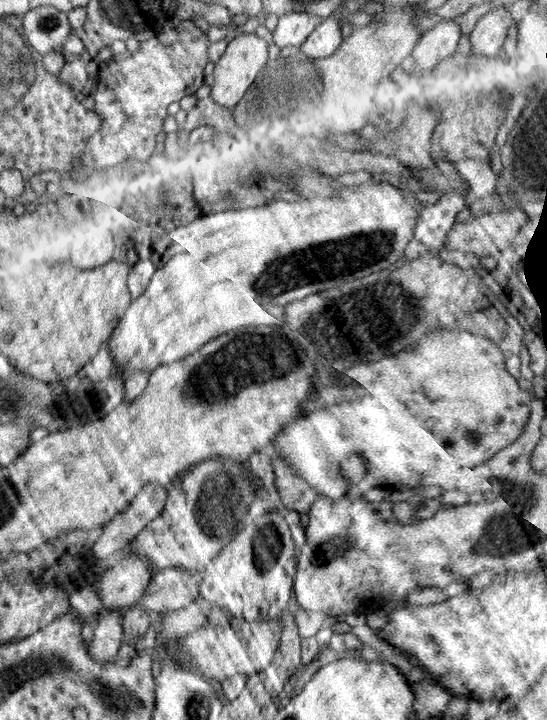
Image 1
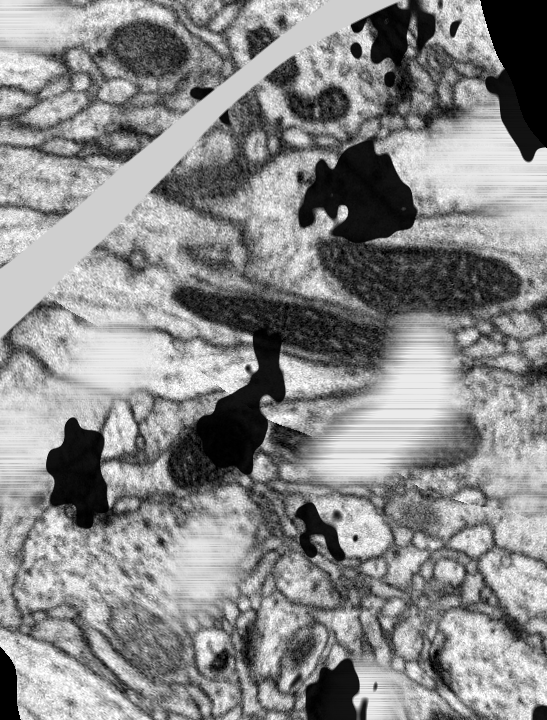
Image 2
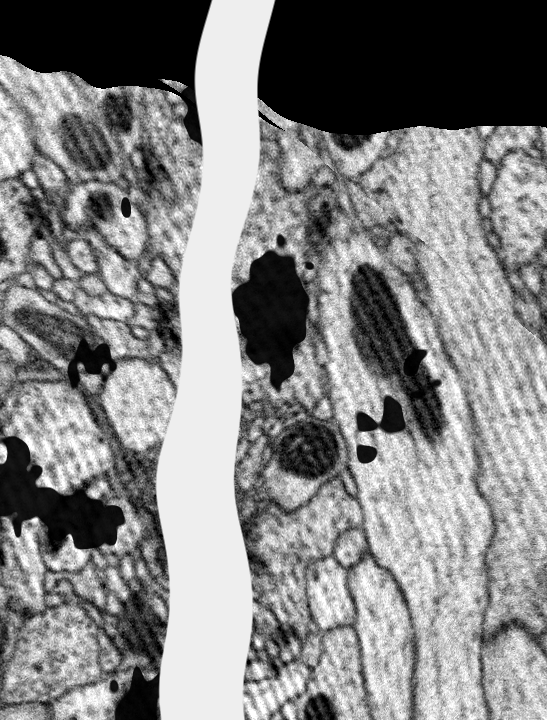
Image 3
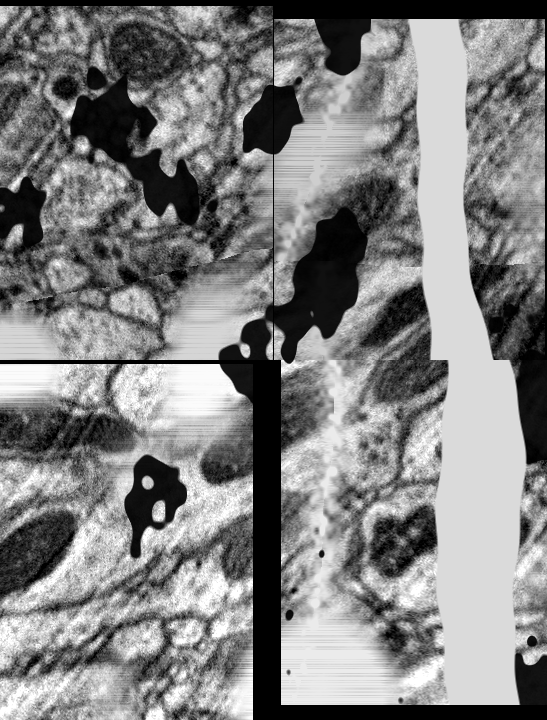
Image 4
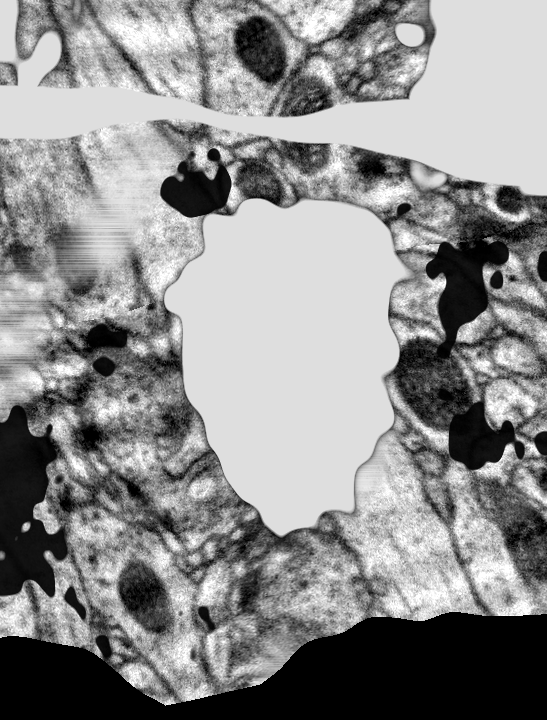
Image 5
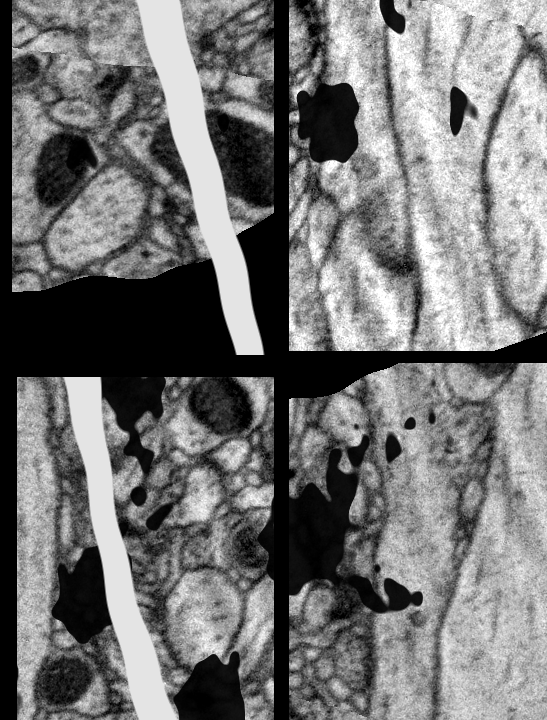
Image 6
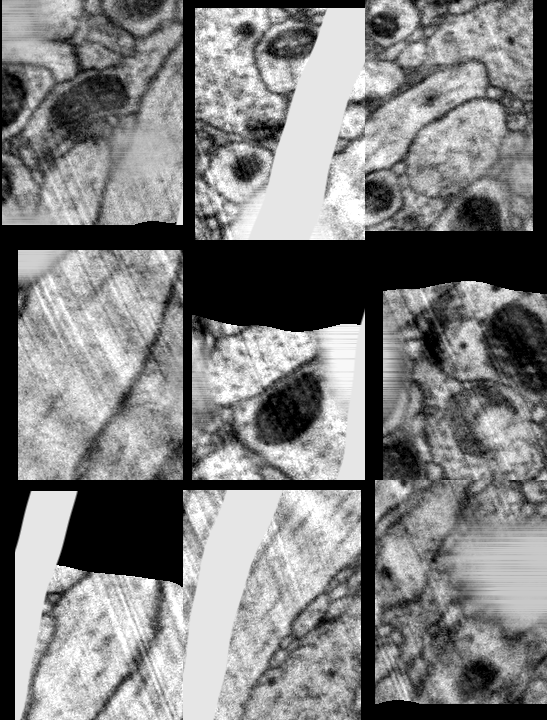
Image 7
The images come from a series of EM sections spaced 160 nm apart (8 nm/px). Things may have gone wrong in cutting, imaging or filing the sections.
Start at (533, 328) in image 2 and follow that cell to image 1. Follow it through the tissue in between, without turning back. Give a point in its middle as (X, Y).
(484, 236)

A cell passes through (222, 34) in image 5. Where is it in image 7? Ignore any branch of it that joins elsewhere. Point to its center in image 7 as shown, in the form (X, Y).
(301, 427)

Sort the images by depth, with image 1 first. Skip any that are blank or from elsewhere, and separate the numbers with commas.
1, 4, 2, 3, 6, 7, 5

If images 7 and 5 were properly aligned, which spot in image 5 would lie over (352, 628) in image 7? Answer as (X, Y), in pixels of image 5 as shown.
(243, 515)

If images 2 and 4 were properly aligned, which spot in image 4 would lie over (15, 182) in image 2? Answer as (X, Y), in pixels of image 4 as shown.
(108, 549)

